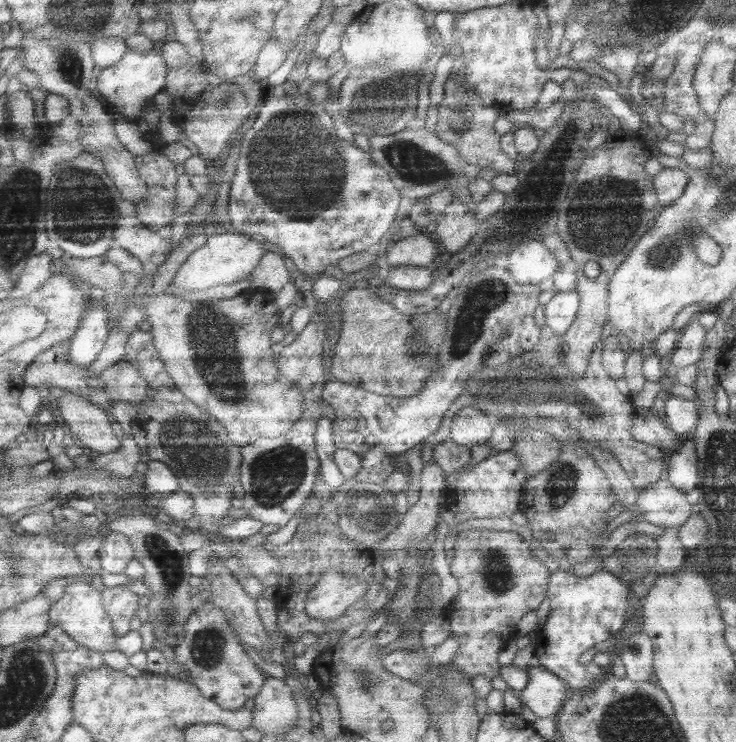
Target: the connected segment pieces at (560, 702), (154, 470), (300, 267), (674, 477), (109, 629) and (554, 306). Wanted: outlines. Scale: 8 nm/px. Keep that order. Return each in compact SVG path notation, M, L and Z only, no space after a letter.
M533 666L527 672L527 688L519 692L519 696L537 718L559 718L563 706L571 698L571 690L559 676L541 666Z
M159 460L149 462L145 476L141 476L141 486L147 492L161 494L163 498L181 490L181 482L179 482L177 474L165 462L159 462Z
M293 90L283 98L267 94L257 120L243 134L241 144L231 184L229 222L241 234L277 244L293 260L297 272L307 276L307 288L323 276L325 266L339 266L343 258L373 250L395 226L405 198L397 190L395 180L391 180L389 170L379 166L371 152L339 140L335 136L335 120L323 106L311 106L305 92Z
M681 438L681 442L683 442L683 446L665 458L667 480L679 492L689 494L697 486L697 480L699 480L697 452L689 438Z
M73 582L65 588L65 596L55 602L51 608L51 622L55 626L61 626L71 634L81 646L87 646L89 650L107 654L107 652L117 652L117 640L119 636L115 634L113 620L109 618L105 606L103 606L103 592L97 592L91 582Z
M555 292L551 302L545 306L545 322L553 330L555 338L563 338L573 322L577 320L581 310L581 294L579 292Z

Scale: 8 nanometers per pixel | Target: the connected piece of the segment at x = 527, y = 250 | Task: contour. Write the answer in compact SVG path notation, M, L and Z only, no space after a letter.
M527 240L509 252L509 270L523 286L543 286L561 266L553 252L541 240Z

